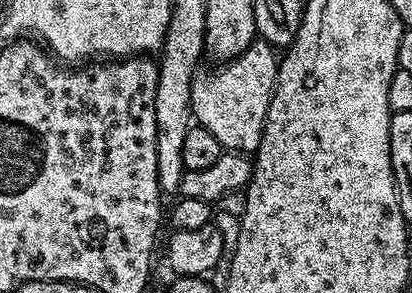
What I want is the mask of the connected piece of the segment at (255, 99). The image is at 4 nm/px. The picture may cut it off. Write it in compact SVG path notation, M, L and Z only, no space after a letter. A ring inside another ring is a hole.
M256 40L248 50L224 61L208 74L200 73L191 89L194 121L204 126L223 146L224 151L250 155L261 144L265 116L279 71L279 58L267 42Z

